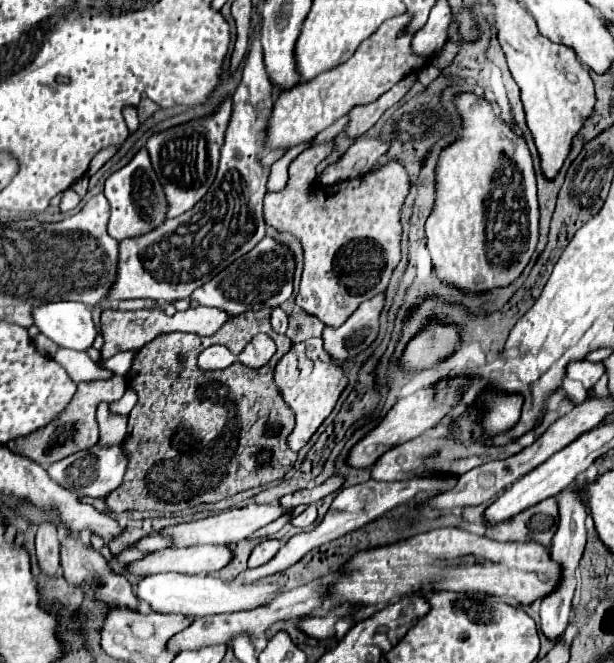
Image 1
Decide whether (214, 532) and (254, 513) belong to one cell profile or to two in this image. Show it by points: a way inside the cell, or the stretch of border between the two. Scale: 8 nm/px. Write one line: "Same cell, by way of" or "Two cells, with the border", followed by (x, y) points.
Same cell, by way of (234, 524)

